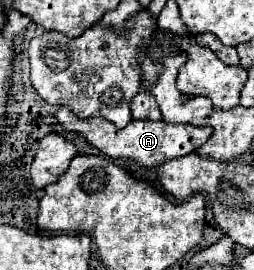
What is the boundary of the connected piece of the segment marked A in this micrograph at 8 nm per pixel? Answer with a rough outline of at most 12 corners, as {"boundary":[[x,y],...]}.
{"boundary":[[56,113],[66,131],[112,159],[158,167],[196,151],[210,127],[166,121],[78,119]]}

